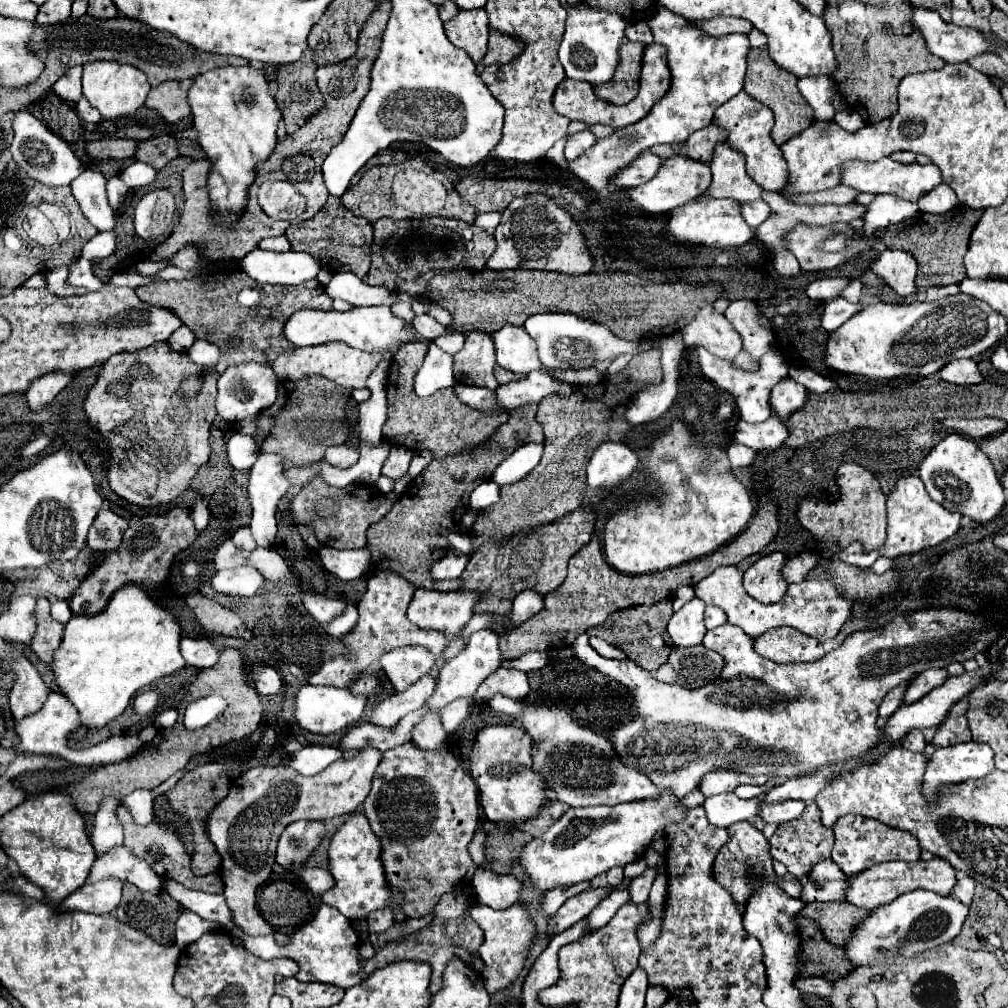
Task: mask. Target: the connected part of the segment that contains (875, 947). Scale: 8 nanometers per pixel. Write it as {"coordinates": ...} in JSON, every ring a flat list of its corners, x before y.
{"coordinates":[[913,890,899,896,895,902,879,906,873,914,855,926,853,938,845,946,847,956,859,966,875,960,891,962,895,956,913,956,927,948,941,946,959,936,969,908,953,896,941,896,929,890]]}

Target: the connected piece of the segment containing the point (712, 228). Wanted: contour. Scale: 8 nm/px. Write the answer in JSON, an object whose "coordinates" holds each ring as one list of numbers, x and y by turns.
{"coordinates":[[729,198,691,200,673,210,665,230,669,236,673,236,681,244,695,244,695,246,705,246,705,248,715,248,715,250,743,246,749,238,755,236,755,230,749,228,747,222,739,216,739,202,729,200]]}

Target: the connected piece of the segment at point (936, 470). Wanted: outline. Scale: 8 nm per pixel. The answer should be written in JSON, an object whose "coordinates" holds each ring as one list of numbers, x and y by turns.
{"coordinates":[[949,434,923,458,919,478,923,480,931,498,943,504,943,508,949,512,959,512,975,522,991,522,1005,508,1005,492,991,460,977,448,973,440,961,434]]}

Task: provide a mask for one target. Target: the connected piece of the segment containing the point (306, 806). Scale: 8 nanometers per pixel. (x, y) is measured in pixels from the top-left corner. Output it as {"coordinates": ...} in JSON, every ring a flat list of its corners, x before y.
{"coordinates":[[363,748,351,760,335,760,315,776,301,776,287,766,257,766,239,774,229,794,209,812,205,820,209,840,221,854,221,880,225,884,225,900,231,908,233,922,249,936,277,934,257,912,257,888,263,884,275,864,275,848,283,828,295,820,329,820,351,814,361,808,369,794,371,778,381,762,377,748]]}

